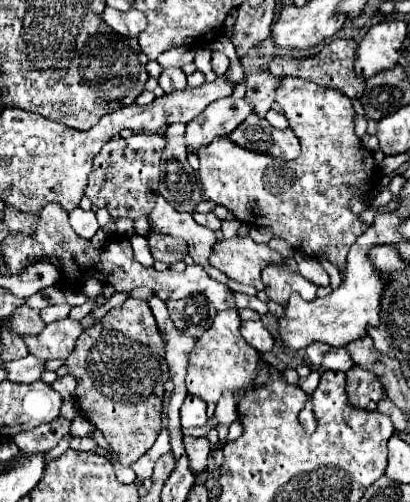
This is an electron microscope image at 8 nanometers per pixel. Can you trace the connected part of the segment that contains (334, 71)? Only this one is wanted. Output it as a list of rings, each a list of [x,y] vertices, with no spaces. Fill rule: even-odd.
[[[335,39],[329,45],[325,45],[321,49],[319,55],[309,57],[309,59],[289,59],[289,57],[277,57],[271,61],[269,71],[275,77],[299,77],[305,81],[313,81],[317,85],[323,87],[331,87],[337,89],[339,93],[343,93],[345,97],[349,97],[351,101],[359,101],[363,95],[363,81],[357,81],[357,77],[353,77],[353,57],[355,57],[355,47],[357,43],[353,39],[345,41],[345,39]]]

